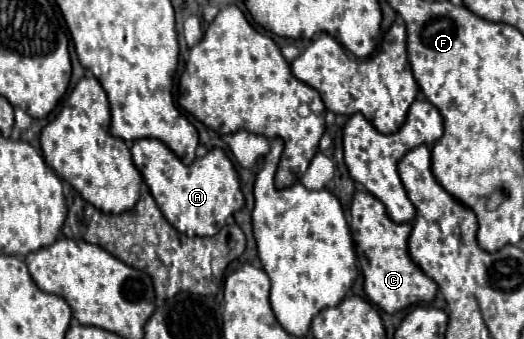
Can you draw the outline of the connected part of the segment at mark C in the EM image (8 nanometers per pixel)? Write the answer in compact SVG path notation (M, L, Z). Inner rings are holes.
M357 191L355 197L353 197L353 203L351 203L351 235L353 235L353 241L357 245L357 249L365 255L369 267L363 271L363 289L365 289L365 295L369 301L377 305L379 309L383 309L385 313L397 313L413 303L429 303L435 299L437 295L437 283L427 277L409 257L409 251L407 251L407 239L409 239L409 233L411 233L411 223L395 223L391 221L391 217L387 215L385 211L385 205L373 197L371 193L367 191Z

